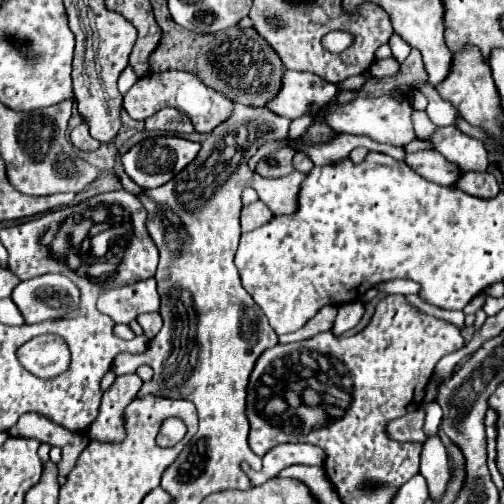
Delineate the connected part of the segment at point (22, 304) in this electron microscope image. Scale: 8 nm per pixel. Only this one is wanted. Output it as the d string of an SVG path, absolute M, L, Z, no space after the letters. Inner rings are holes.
M45 273L21 281L11 293L25 323L59 319L79 307L79 289L71 279L59 273Z

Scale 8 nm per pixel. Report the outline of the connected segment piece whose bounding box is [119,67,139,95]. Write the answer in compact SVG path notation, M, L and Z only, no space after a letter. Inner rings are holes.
M125 67L125 71L123 71L121 77L119 77L119 91L121 91L121 95L125 95L125 93L129 91L129 87L135 85L137 79L139 79L139 77L131 71L131 67Z

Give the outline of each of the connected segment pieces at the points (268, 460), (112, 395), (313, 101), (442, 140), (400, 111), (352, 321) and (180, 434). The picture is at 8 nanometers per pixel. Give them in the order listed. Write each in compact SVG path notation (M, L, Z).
M279 445L273 447L267 455L263 455L263 469L252 471L248 465L243 465L252 485L259 486L275 477L281 469L289 465L323 465L325 451L317 445Z
M137 373L119 375L103 393L101 409L89 427L89 439L101 443L121 443L125 439L125 407L137 397L143 381Z
M287 71L283 77L283 89L269 103L275 115L297 119L307 111L321 111L337 95L337 85L327 83L311 73Z
M441 127L431 135L431 143L448 161L463 171L485 171L488 153L481 141L461 133L457 127Z
M387 93L381 97L357 97L345 105L333 107L327 115L327 123L331 129L337 133L351 133L351 135L365 135L371 137L377 143L387 143L387 145L399 145L405 147L413 139L417 139L411 123L411 113L415 109L411 107L407 95L403 93Z
M355 301L355 303L341 305L339 307L337 321L335 321L335 327L333 327L333 333L335 335L341 335L343 331L353 329L361 321L363 315L365 315L365 303L363 301Z
M169 417L161 423L159 435L157 435L157 445L161 447L171 447L175 443L179 443L187 433L187 425L179 419L179 417Z

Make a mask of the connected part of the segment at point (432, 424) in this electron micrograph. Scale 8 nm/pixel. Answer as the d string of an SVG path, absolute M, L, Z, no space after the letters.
M431 401L431 403L425 403L423 409L425 409L425 427L423 427L425 435L429 437L429 435L439 433L439 425L441 425L441 417L443 417L441 407L435 401Z

